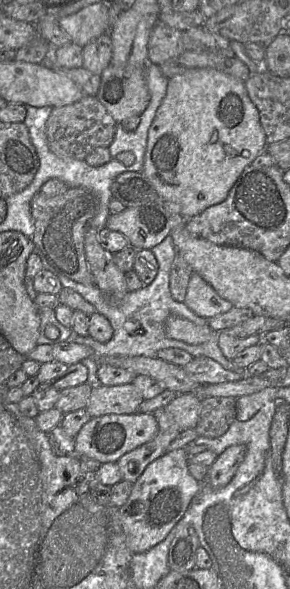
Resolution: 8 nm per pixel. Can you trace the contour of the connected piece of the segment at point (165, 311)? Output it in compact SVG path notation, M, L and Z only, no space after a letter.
M170 234L151 249L158 262L158 273L153 282L141 289L129 292L122 303L118 306L111 305L105 298L105 295L96 285L83 285L77 283L63 275L57 275L64 288L71 289L80 294L86 301L95 306L97 313L104 315L113 327L113 337L106 343L100 343L90 336L80 336L75 332L67 339L73 342L91 347L95 352L95 357L108 356L145 356L157 357L157 352L166 348L182 349L195 357L205 356L218 362L226 370L231 370L244 374L244 378L251 377L247 369L237 367L232 360L227 359L218 345L218 333L212 331L210 339L199 345L191 345L176 339L170 339L164 331L164 322L170 314L177 314L196 325L205 326L208 319L195 314L184 302L176 301L170 292L170 270L173 260L176 256L176 248Z

